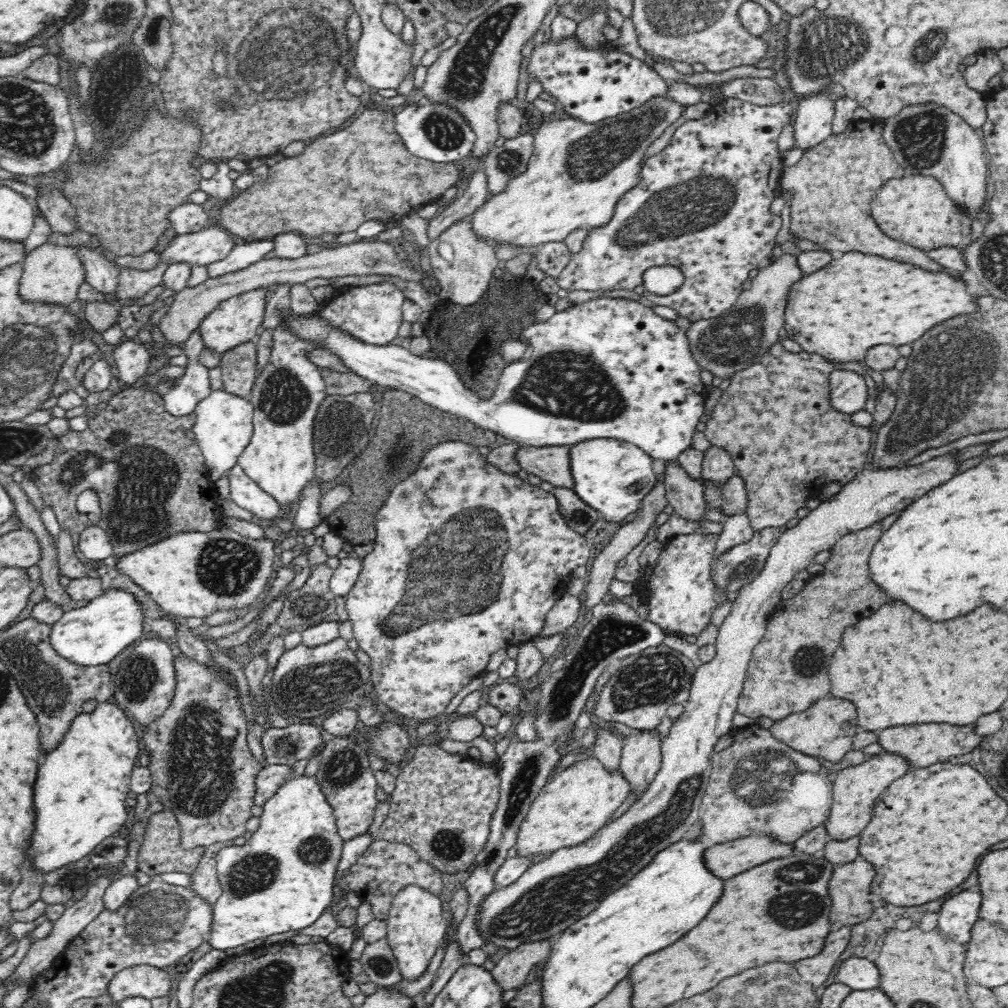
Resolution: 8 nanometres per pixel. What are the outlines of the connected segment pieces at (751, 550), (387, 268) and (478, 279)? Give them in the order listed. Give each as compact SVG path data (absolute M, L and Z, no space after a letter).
M780 527L756 531L753 537L718 555L711 568L711 579L718 592L735 592L746 587L763 569L769 552L780 538Z
M358 240L337 248L322 248L315 254L308 254L296 259L270 258L270 260L260 260L250 264L248 268L236 272L228 272L218 278L209 278L206 282L194 287L183 288L180 292L173 295L174 300L168 306L167 312L160 318L158 327L166 339L162 347L178 346L198 329L204 317L210 314L223 300L231 296L242 294L246 291L256 290L257 288L268 288L274 284L293 284L305 283L312 278L336 278L339 276L350 276L352 274L362 276L366 274L383 274L399 276L410 282L427 281L424 276L428 276L426 270L416 270L410 267L410 263L398 263L396 254L399 246L396 242L374 241L364 242Z
M470 216L452 224L427 246L434 277L440 284L439 298L452 298L456 304L474 304L488 290L492 276L498 269L493 245L484 242L471 229Z

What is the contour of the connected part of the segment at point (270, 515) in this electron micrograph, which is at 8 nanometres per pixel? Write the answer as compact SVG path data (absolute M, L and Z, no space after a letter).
M239 465L226 472L226 476L229 481L230 499L234 503L265 522L277 519L281 507L279 503L253 482Z

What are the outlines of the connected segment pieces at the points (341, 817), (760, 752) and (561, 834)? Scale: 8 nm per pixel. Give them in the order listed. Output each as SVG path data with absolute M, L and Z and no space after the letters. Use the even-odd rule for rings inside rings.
M333 737L323 748L319 770L315 774L316 781L322 785L322 793L334 809L338 835L345 841L368 833L378 806L378 781L375 770L370 766L368 755L369 751L364 744L356 743L348 737Z
M755 723L755 726L748 726L748 728L740 730L738 734L734 734L734 739L730 746L720 752L712 753L710 758L712 774L710 774L710 778L708 778L708 786L706 786L706 792L703 796L702 813L700 814L700 838L702 839L702 843L704 843L704 848L719 845L723 842L730 842L737 838L745 837L746 835L768 835L768 837L772 837L774 841L794 843L795 840L798 840L807 830L812 830L818 825L824 825L825 820L830 814L833 804L833 778L830 772L828 772L823 763L820 763L820 759L802 754L786 745L786 743L778 741L778 739L774 738L774 735L771 734L770 729L764 730L764 728L760 728L760 725L757 723Z
M596 757L573 762L554 775L534 799L518 832L516 855L536 855L540 860L556 849L584 842L608 823L628 795L630 783L621 769L608 772Z

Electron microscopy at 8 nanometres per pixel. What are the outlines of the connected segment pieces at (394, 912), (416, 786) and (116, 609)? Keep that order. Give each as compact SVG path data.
M414 884L406 885L393 898L386 920L386 938L398 960L403 980L410 982L420 979L429 967L437 948L442 944L448 928L441 908L439 895Z
M430 742L416 745L411 753L412 757L402 765L400 774L396 777L396 786L391 794L392 801L389 803L390 809L387 818L379 829L380 838L412 847L422 860L426 861L426 863L430 863L430 865L434 865L434 868L438 869L440 872L455 873L460 870L468 870L472 864L475 864L474 857L484 848L488 840L488 835L490 834L490 819L499 797L499 767L494 765L485 767L480 762L470 760L466 754L451 754L444 751L438 744L432 744Z
M110 588L105 590L100 597L85 603L86 606L82 606L82 608L64 611L58 622L51 625L49 641L60 656L78 665L96 666L108 664L122 650L132 647L138 640L146 636L142 631L142 624L146 622L144 610L142 609L142 604L136 600L134 594Z

